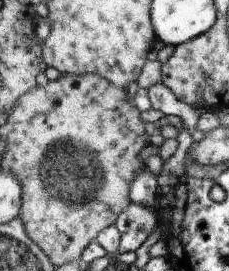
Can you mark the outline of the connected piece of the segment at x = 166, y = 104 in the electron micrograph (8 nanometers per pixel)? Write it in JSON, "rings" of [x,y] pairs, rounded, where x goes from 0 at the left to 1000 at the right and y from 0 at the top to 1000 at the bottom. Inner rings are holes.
{"rings":[[[712,306],[664,317],[651,332],[651,369],[664,399],[699,410],[716,424],[764,424],[812,458],[817,476],[847,480],[865,465],[865,443],[882,428],[882,399],[825,391],[812,376],[790,376],[751,332]]]}

